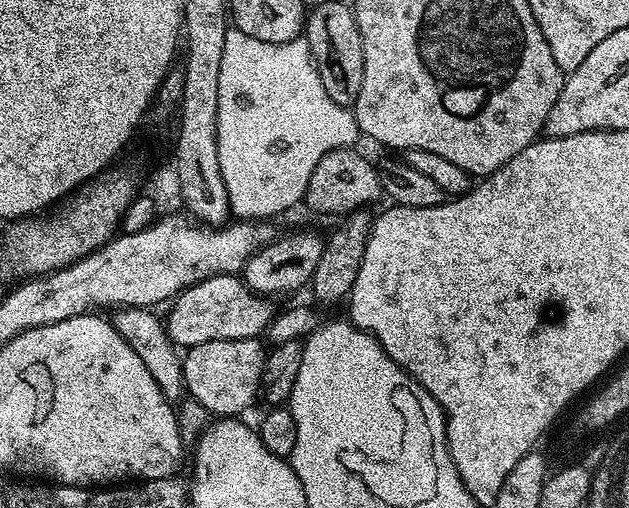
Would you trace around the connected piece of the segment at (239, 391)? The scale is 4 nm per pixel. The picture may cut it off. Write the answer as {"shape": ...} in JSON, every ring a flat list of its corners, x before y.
{"shape":[[258,338,208,340,208,344,189,347,182,354,186,394,195,398,210,416,232,418,241,415,241,410,259,401,267,353,267,347]]}

